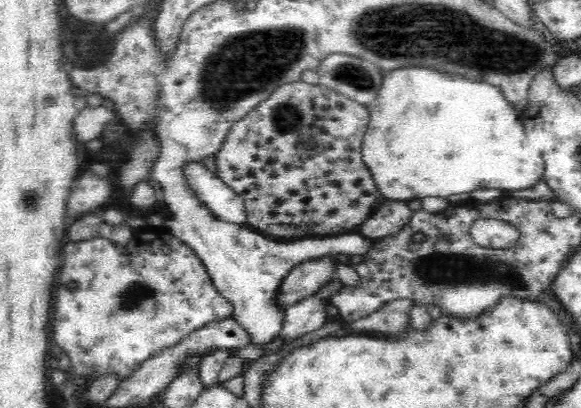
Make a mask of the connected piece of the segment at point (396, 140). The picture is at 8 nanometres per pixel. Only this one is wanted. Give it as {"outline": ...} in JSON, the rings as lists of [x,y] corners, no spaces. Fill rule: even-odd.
{"outline":[[[394,71],[384,72],[383,85],[374,102],[366,105],[370,112],[368,129],[366,130],[361,157],[365,169],[368,169],[376,185],[377,193],[382,193],[386,199],[410,199],[410,197],[445,197],[466,193],[472,190],[503,190],[507,191],[531,189],[542,181],[545,161],[541,151],[533,146],[524,134],[524,124],[520,122],[519,110],[516,105],[509,105],[501,97],[500,89],[480,81],[468,83],[468,79],[448,79],[448,75],[436,75],[436,71]]]}

